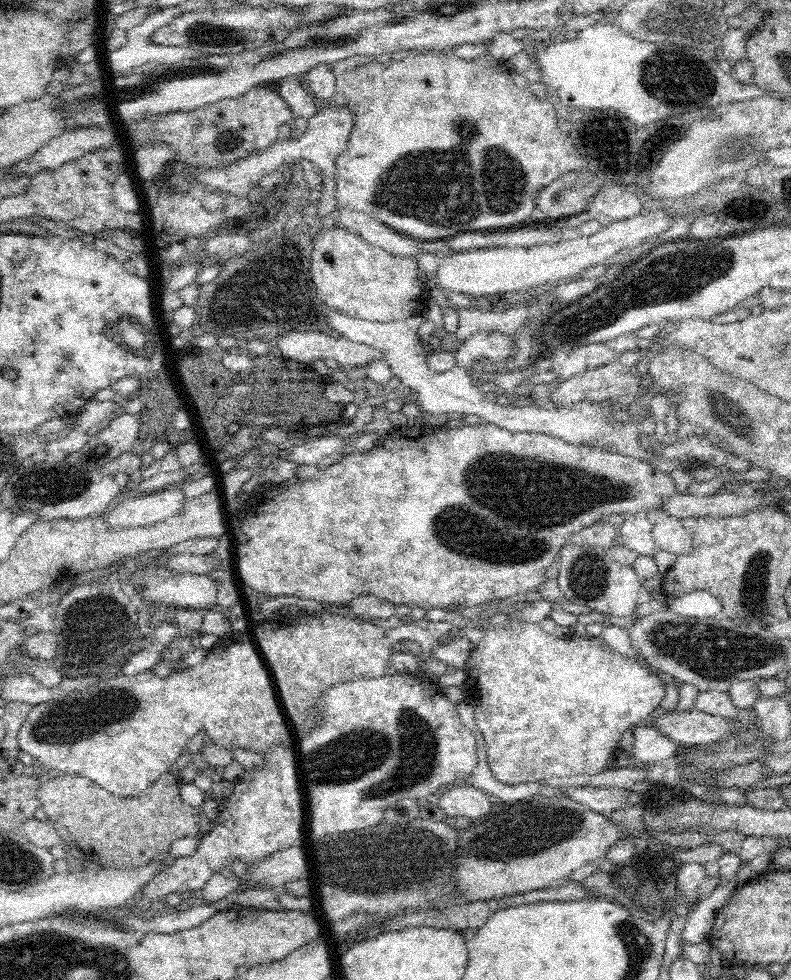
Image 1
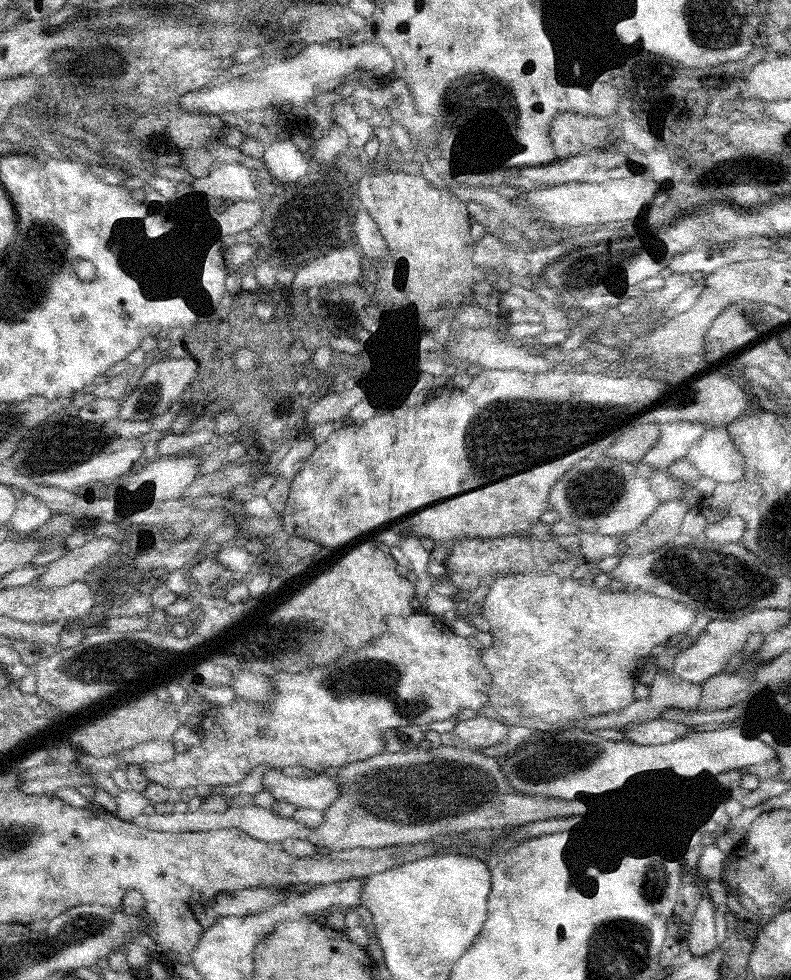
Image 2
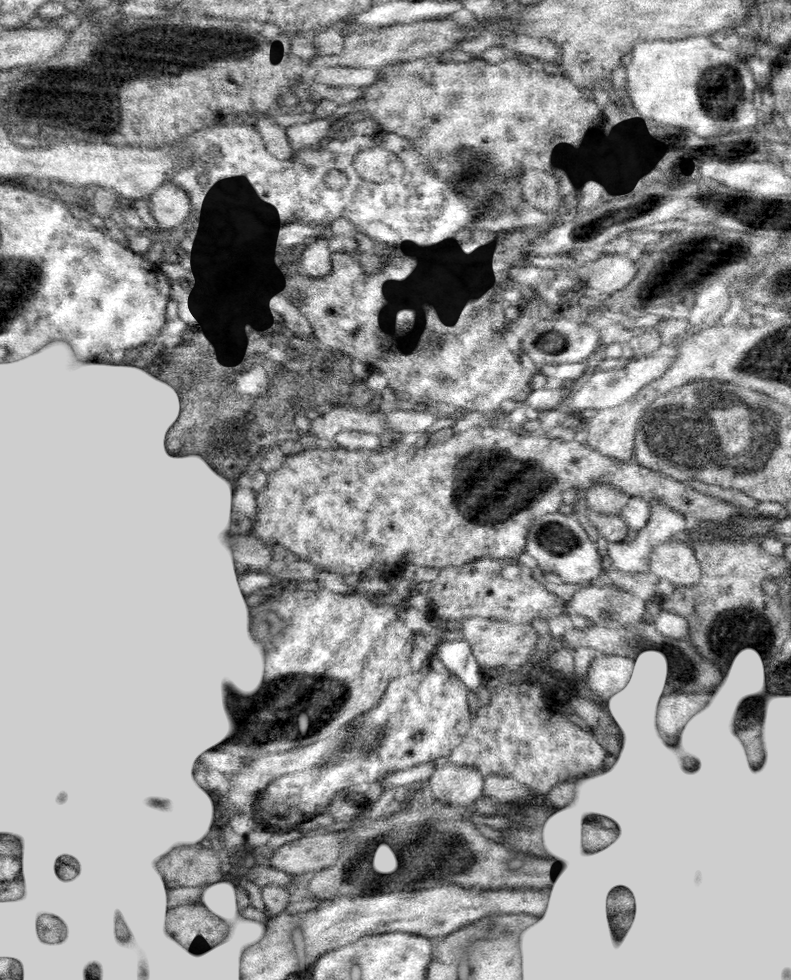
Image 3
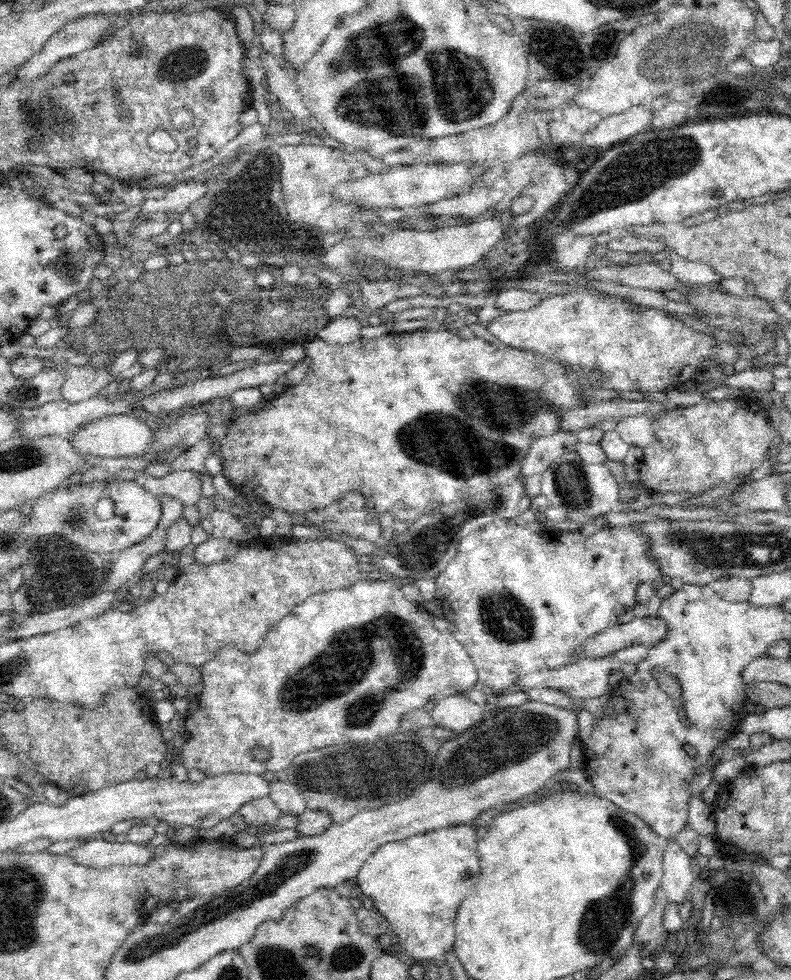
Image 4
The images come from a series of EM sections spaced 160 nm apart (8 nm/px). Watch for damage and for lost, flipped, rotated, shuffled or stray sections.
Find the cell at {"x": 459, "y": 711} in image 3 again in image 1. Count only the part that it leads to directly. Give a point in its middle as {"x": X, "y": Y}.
{"x": 376, "y": 742}

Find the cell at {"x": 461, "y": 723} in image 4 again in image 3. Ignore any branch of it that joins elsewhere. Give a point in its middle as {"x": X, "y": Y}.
{"x": 457, "y": 786}

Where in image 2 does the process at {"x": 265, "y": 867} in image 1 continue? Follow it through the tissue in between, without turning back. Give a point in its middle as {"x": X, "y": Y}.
{"x": 288, "y": 792}

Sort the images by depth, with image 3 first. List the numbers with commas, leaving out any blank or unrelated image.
3, 2, 1, 4

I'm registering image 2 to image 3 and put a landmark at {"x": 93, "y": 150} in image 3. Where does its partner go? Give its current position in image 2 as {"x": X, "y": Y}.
{"x": 105, "y": 102}

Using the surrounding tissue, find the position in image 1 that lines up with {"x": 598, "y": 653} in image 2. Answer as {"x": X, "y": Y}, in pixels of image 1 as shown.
{"x": 586, "y": 715}

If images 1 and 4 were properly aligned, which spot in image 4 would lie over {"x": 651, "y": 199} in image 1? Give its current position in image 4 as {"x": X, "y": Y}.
{"x": 609, "y": 99}

